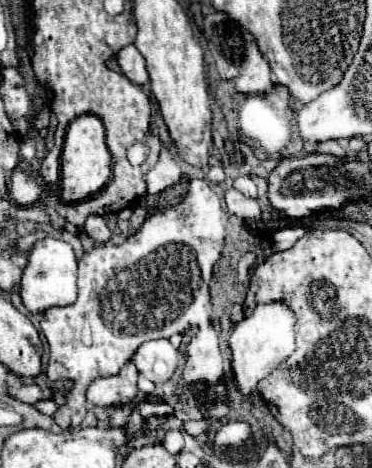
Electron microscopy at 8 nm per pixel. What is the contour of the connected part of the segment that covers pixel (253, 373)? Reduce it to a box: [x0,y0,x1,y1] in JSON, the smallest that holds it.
[229,300,295,394]

